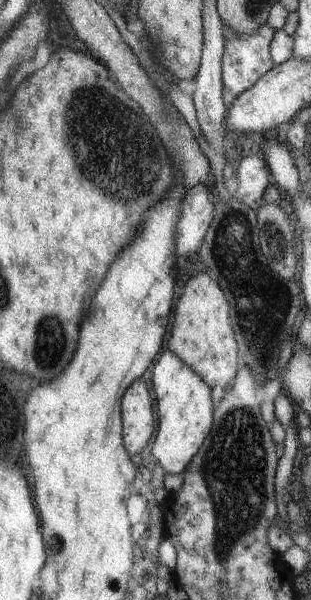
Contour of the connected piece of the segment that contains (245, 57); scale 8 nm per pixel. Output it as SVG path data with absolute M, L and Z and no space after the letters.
M263 23L254 34L237 34L228 26L222 26L223 52L221 55L221 96L228 107L239 93L250 87L261 75L273 66L269 54L269 43L273 38L274 30L269 24Z

